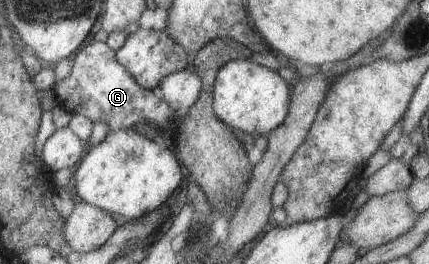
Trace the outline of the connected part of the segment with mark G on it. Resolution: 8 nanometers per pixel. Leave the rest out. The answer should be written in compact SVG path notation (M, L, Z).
M91 41L89 45L85 45L81 51L77 51L77 55L73 57L73 66L69 77L57 81L52 86L54 95L61 106L69 114L81 115L91 122L98 120L106 121L111 130L119 130L120 128L132 127L134 123L142 121L153 128L156 128L160 133L169 139L167 144L170 145L170 140L174 136L177 128L177 123L173 121L174 112L161 100L156 91L145 90L131 78L131 75L119 66L119 63L114 59L114 52L107 47L106 43Z

